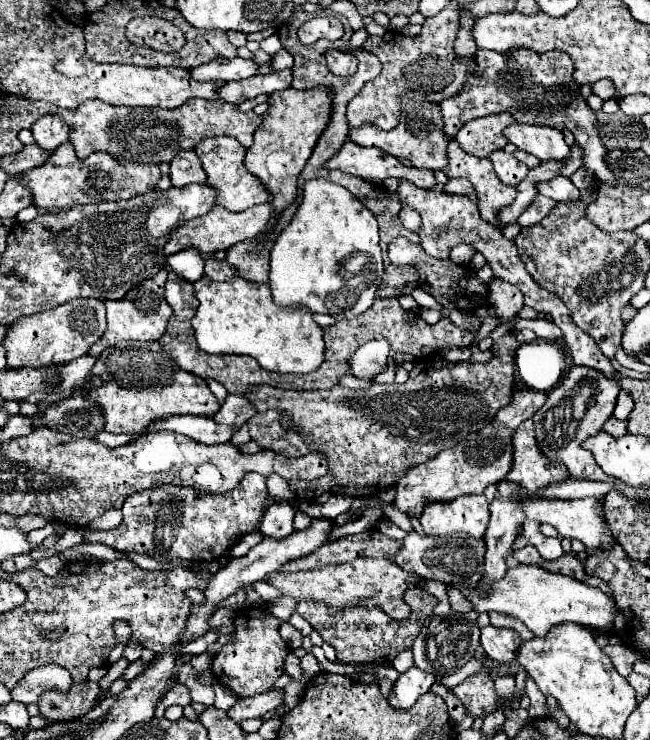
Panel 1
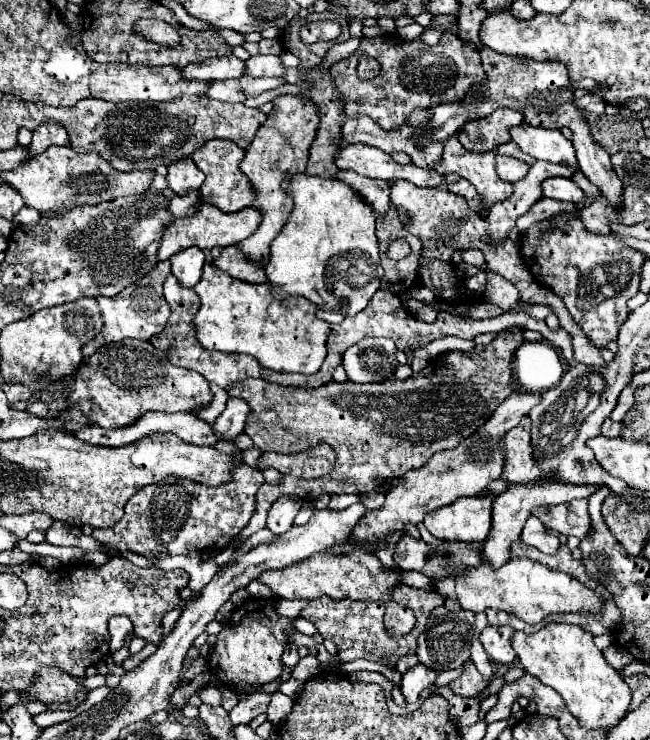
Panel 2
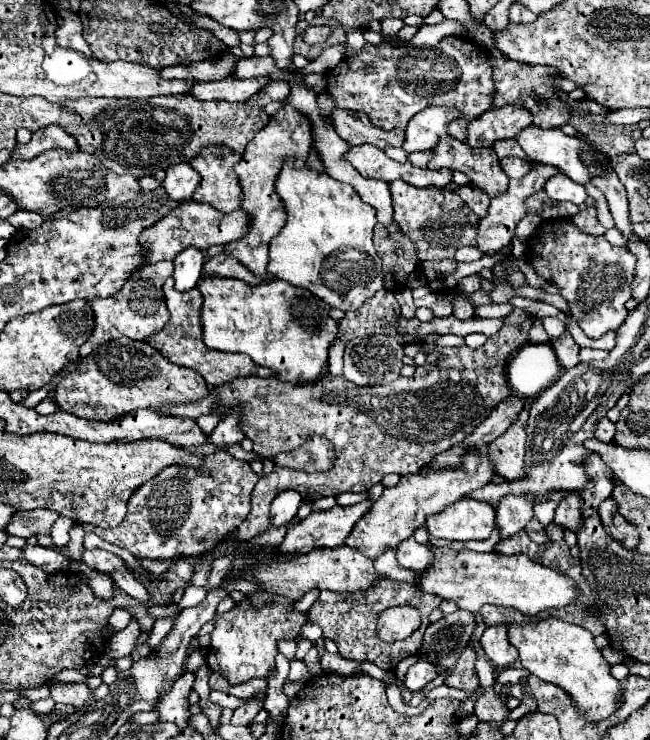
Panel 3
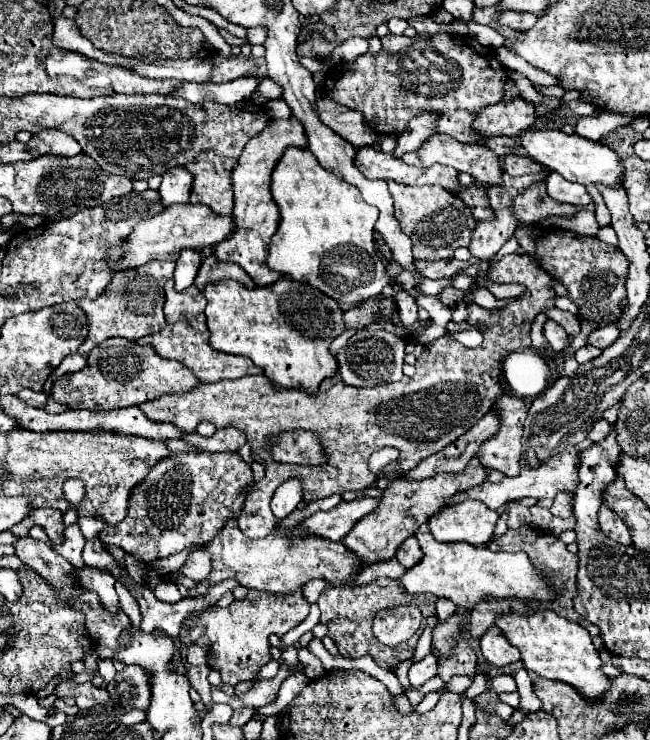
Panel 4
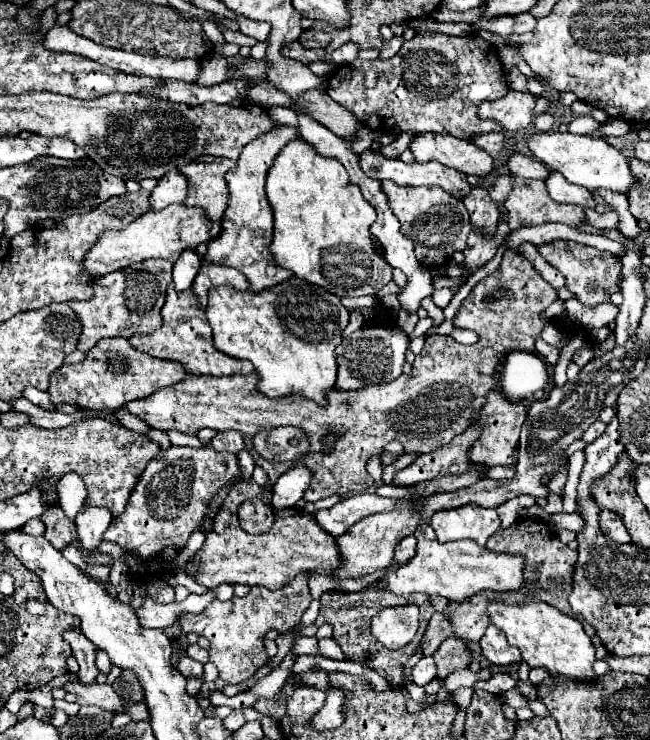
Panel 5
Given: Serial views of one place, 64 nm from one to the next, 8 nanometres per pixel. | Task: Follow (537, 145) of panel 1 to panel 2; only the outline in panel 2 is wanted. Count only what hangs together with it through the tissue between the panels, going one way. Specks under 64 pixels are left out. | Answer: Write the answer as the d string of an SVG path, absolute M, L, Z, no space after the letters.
M522 124L512 128L512 140L522 148L522 152L530 154L536 160L546 160L554 164L564 164L578 172L578 160L574 152L572 140L564 138L560 130L534 128L530 124Z

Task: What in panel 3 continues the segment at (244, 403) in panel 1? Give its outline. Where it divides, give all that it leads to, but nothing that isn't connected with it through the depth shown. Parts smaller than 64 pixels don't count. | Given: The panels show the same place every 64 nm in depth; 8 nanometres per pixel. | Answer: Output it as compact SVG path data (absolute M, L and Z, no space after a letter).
M232 410L230 416L218 422L214 432L208 436L208 444L218 448L228 448L232 444L240 444L244 440L244 432L238 426L238 410Z

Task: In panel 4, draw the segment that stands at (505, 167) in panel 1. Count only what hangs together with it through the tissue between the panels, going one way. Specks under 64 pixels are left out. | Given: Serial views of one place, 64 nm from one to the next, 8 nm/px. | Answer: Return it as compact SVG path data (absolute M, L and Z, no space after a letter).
M508 154L504 158L504 172L510 176L524 176L524 174L540 174L540 172L544 172L544 168L542 168L542 164L536 164L528 156Z

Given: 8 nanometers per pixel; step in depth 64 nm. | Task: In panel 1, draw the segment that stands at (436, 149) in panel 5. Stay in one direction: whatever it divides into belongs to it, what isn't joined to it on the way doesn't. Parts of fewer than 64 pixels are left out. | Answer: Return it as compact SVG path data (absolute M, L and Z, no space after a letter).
M450 140L448 144L448 166L442 170L448 178L466 178L472 182L478 194L478 210L480 216L496 224L496 212L500 206L510 204L512 196L516 196L516 190L512 186L506 186L496 176L490 158L478 158L472 154L466 154L456 140Z

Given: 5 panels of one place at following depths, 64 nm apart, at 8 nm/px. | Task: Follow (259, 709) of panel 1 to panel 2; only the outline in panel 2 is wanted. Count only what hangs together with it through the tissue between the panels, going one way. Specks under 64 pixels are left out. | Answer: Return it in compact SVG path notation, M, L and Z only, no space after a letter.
M262 692L240 698L240 702L230 712L232 724L250 724L250 720L254 720L258 714L266 712L268 702L270 702L270 694L262 694Z

